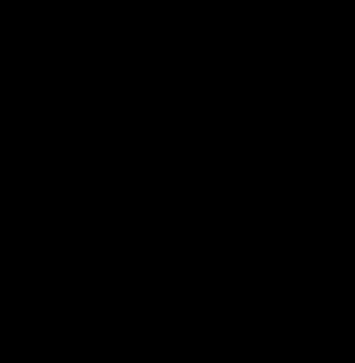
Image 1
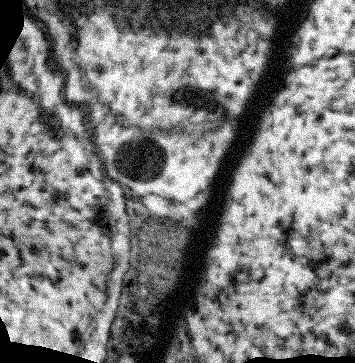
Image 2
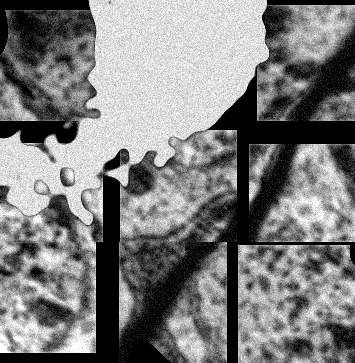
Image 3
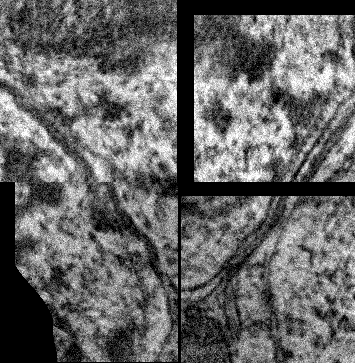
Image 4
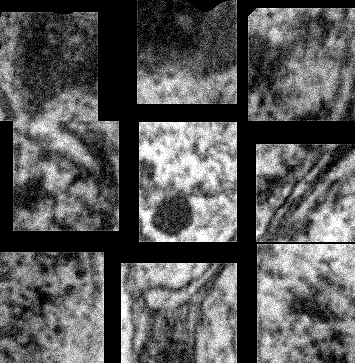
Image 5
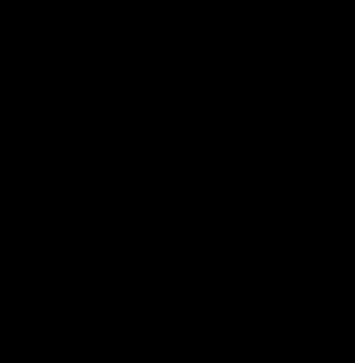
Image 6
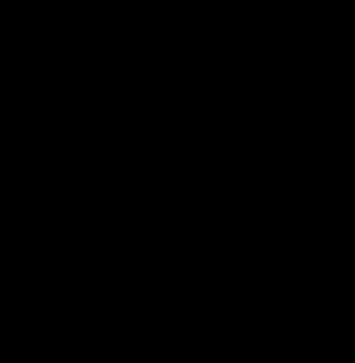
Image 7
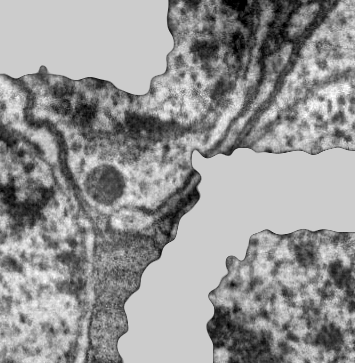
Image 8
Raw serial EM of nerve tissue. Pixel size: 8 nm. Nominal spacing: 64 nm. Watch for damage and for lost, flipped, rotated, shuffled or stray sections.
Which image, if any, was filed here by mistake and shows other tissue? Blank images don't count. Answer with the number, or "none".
none

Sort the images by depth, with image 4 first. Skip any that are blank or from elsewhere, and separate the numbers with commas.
4, 3, 5, 2, 8

